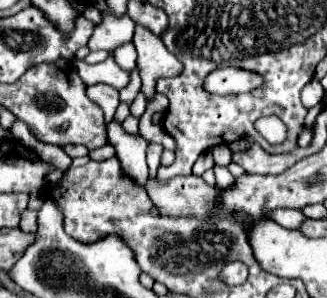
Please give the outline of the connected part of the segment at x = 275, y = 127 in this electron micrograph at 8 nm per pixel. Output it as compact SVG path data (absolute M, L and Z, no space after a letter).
M262 117L256 127L270 143L282 143L286 139L286 127L276 117Z

